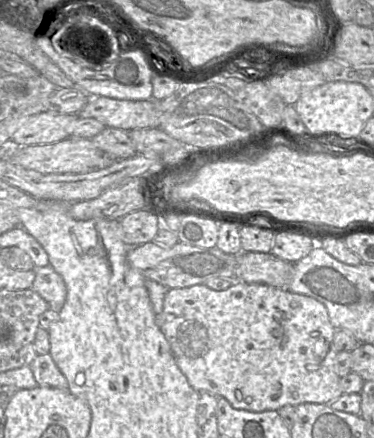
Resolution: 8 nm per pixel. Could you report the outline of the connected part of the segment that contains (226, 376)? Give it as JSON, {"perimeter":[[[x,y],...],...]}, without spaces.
{"perimeter":[[[240,280],[233,281],[229,288],[222,291],[213,290],[205,284],[170,288],[165,294],[162,312],[156,315],[156,323],[169,342],[176,364],[186,376],[188,383],[197,392],[208,392],[216,397],[224,397],[236,409],[261,412],[277,411],[286,405],[297,406],[302,403],[329,405],[343,394],[340,388],[340,377],[335,372],[335,357],[338,353],[334,344],[336,329],[330,321],[327,308],[312,297],[291,292],[287,288],[276,288],[263,283],[246,283]]]}

